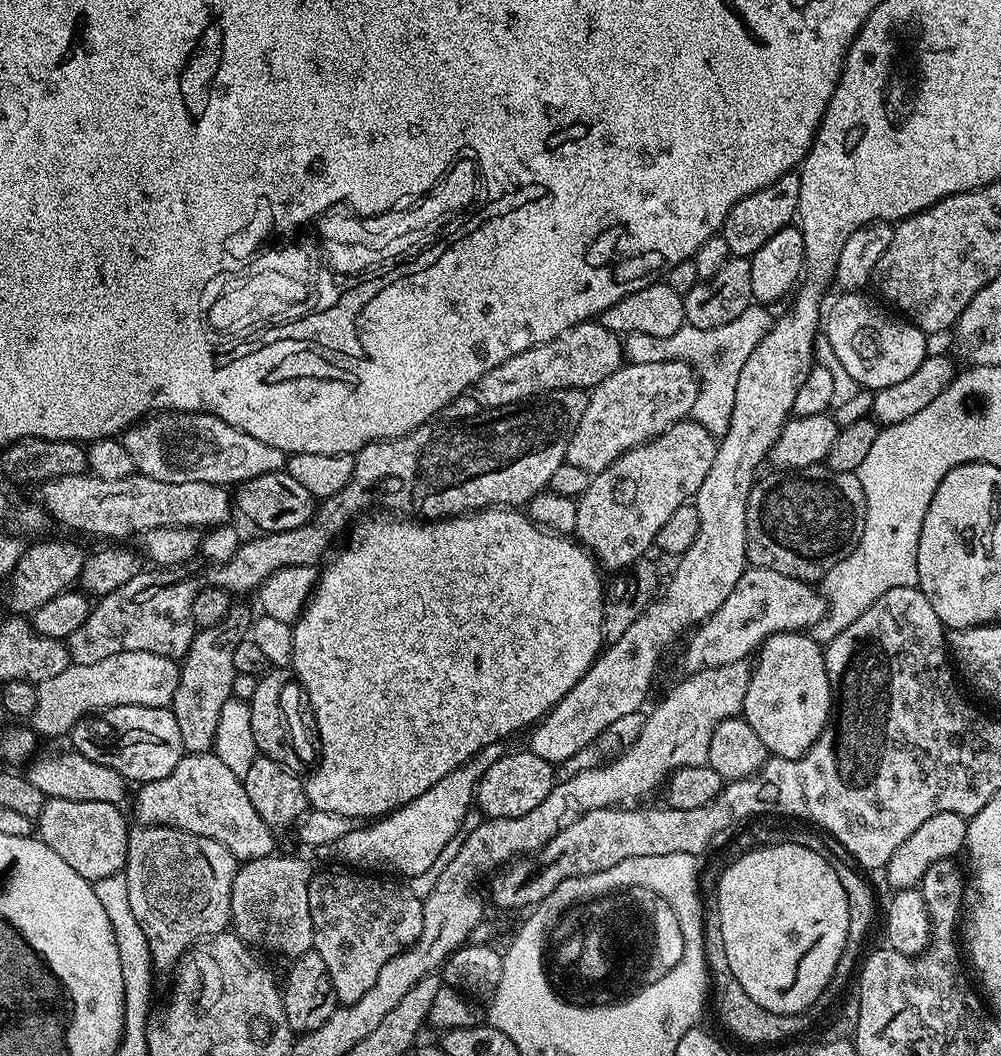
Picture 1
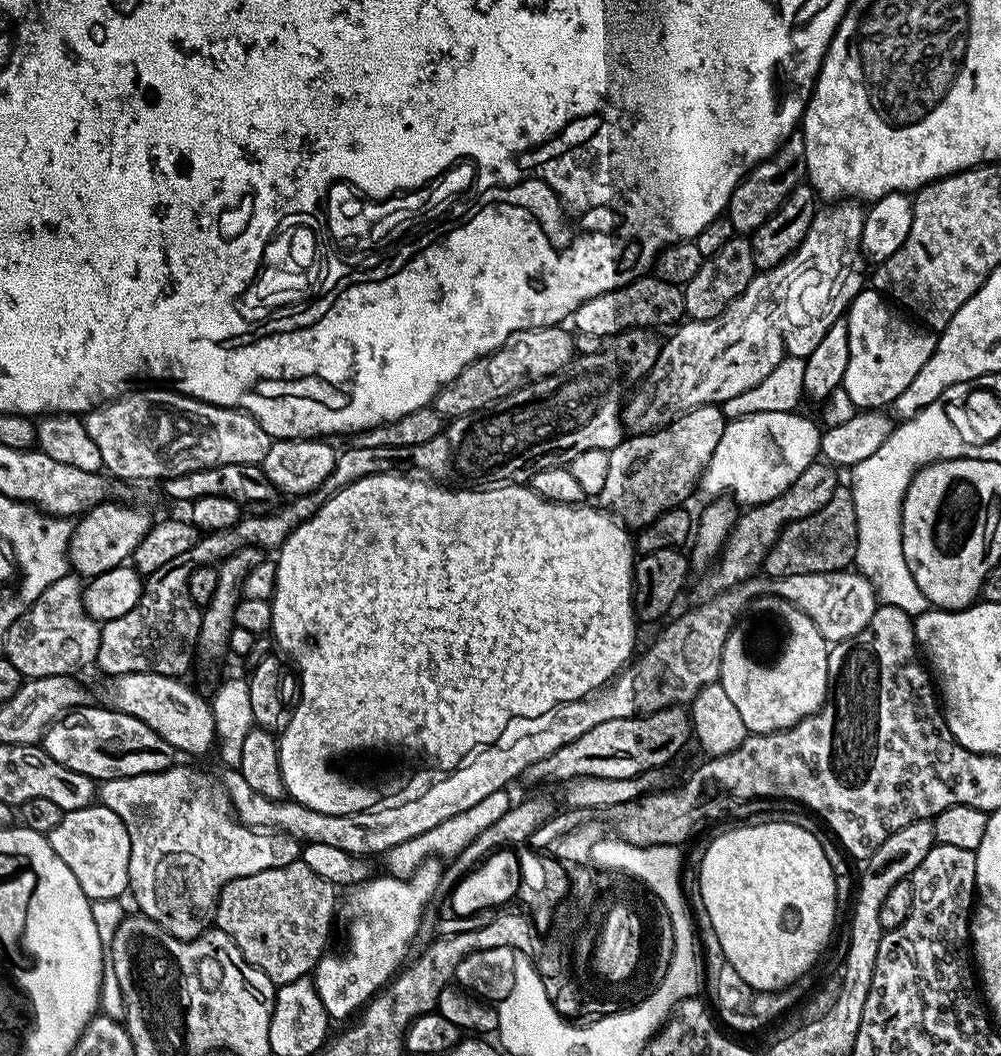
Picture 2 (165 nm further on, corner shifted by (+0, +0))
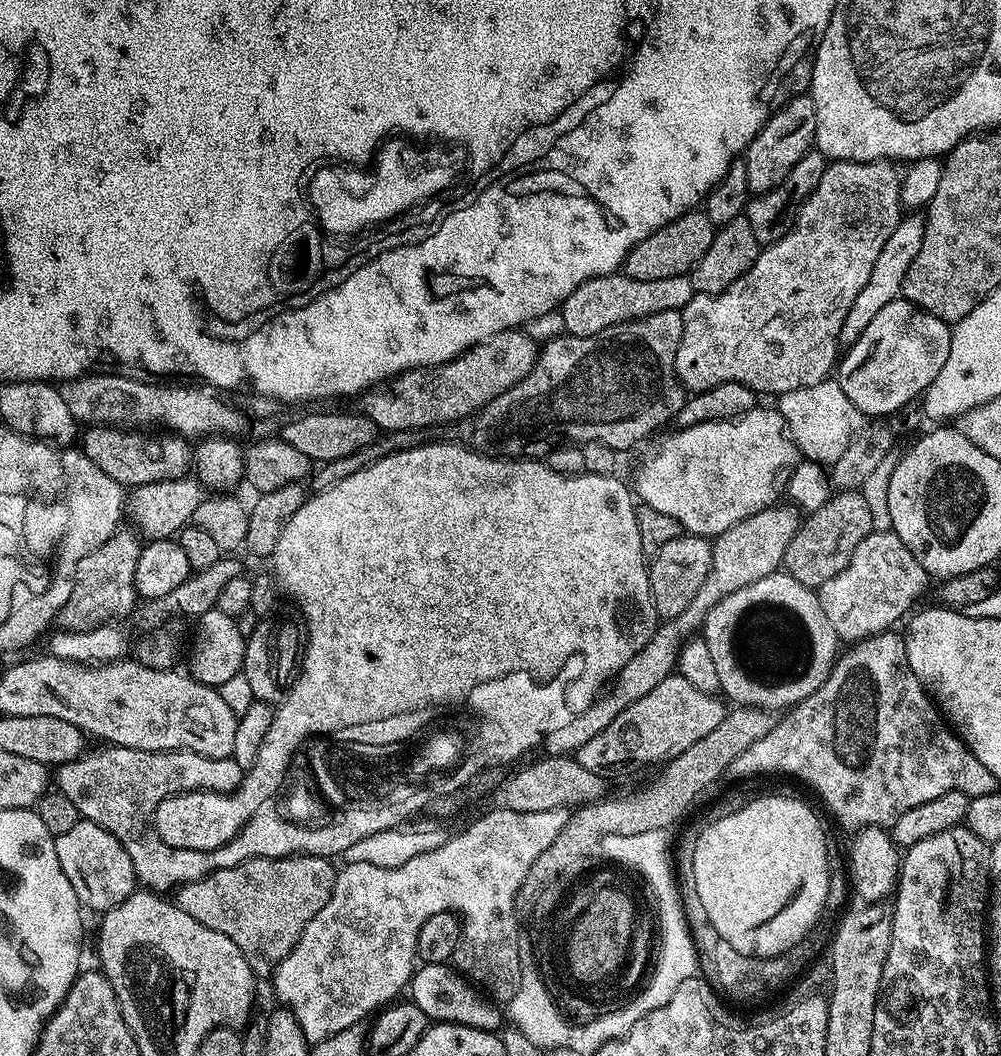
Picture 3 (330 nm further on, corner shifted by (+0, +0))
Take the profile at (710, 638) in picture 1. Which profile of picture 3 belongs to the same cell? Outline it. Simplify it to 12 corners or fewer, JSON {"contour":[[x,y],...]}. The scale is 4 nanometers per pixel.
{"contour":[[873,530],[818,595],[841,641],[889,631],[930,577]]}

